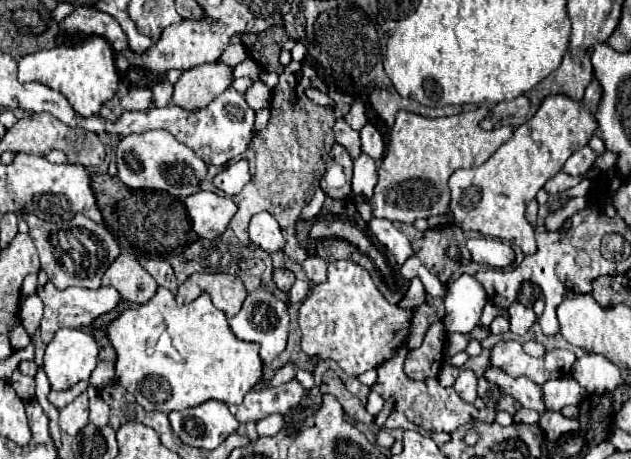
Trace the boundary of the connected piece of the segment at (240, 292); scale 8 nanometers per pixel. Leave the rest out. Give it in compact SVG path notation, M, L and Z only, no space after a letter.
M193 274L189 276L177 290L177 302L189 304L195 298L199 298L203 292L209 292L213 298L213 304L223 310L229 318L235 316L245 298L247 290L239 276L231 274Z

